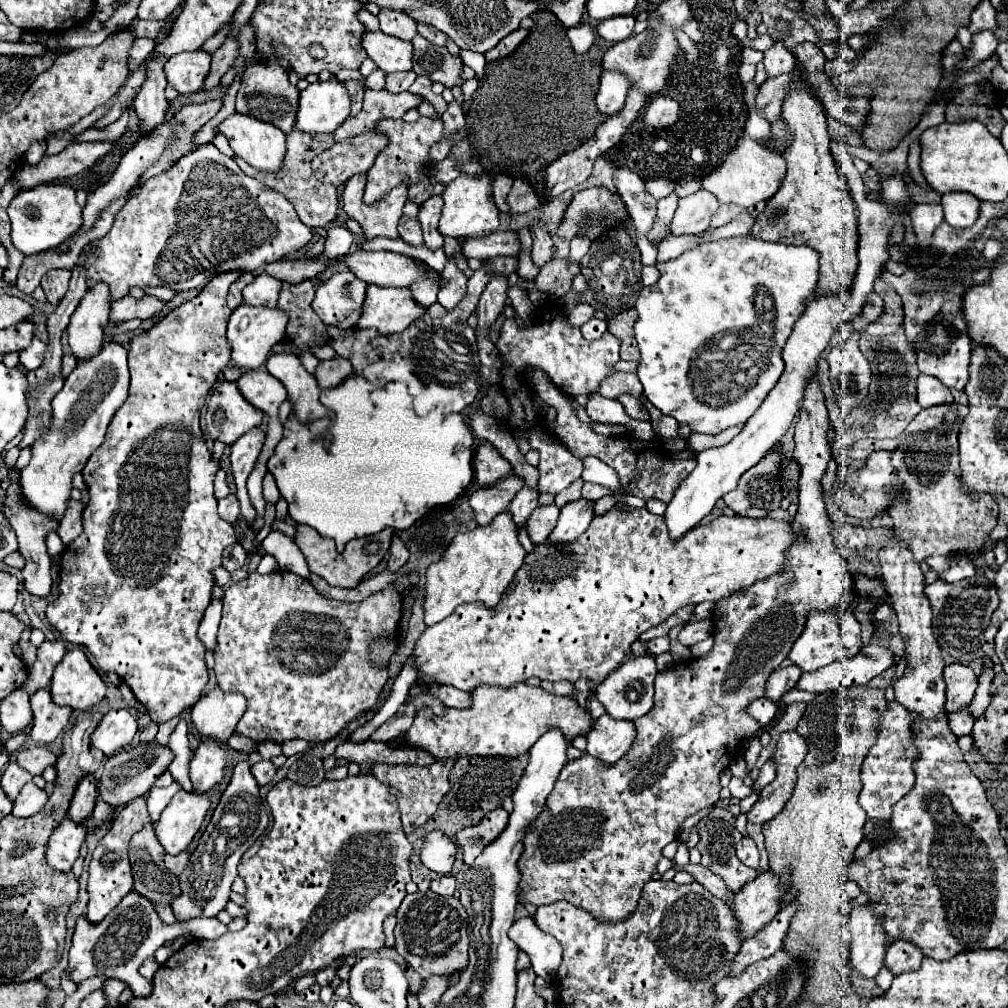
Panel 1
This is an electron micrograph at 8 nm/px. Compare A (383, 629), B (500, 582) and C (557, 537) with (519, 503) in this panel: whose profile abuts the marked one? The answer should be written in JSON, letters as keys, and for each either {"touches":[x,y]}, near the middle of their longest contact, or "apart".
{"A":"apart","B":{"touches":[512,520]},"C":"apart"}

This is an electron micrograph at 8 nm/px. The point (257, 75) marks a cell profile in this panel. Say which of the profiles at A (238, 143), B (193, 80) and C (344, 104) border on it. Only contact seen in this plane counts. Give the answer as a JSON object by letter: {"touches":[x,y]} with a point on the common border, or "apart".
{"A":{"touches":[262,121]},"B":"apart","C":{"touches":[297,111]}}

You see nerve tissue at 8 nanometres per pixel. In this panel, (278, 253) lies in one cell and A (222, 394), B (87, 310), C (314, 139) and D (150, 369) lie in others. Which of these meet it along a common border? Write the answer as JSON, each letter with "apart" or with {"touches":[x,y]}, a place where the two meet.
{"A":"apart","B":{"touches":[103,284]},"C":{"touches":[272,189]},"D":{"touches":[222,272]}}

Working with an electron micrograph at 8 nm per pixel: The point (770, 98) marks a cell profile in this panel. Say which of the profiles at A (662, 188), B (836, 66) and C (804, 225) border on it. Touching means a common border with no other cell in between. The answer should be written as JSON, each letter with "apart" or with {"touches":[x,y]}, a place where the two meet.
{"A":"apart","B":"apart","C":{"touches":[787,93]}}

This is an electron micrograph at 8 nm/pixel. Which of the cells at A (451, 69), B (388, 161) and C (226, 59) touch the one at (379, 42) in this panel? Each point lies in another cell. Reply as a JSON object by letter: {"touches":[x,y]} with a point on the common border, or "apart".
{"A":{"touches":[411,55]},"B":"apart","C":"apart"}

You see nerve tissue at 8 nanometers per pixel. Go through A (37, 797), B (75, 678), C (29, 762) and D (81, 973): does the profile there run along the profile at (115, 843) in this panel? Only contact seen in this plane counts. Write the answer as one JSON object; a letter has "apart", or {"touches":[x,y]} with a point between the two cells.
{"A":"apart","B":"apart","C":"apart","D":{"touches":[109,913]}}

